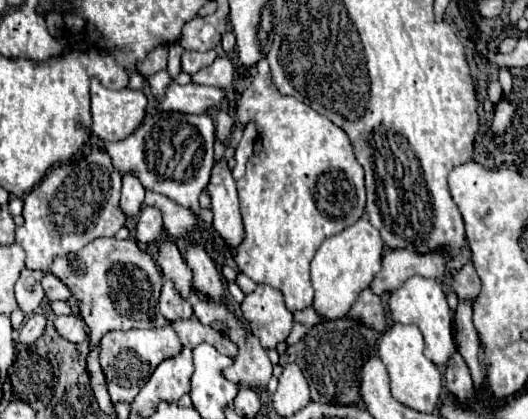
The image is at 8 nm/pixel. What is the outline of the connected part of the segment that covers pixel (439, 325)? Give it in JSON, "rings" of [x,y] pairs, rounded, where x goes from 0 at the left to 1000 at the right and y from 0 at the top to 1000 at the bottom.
{"rings":[[[780,661],[758,690],[742,695],[735,709],[735,742],[746,766],[788,776],[807,814],[807,852],[830,876],[848,876],[856,847],[864,842],[864,819],[856,800],[856,747],[845,723],[845,699],[837,680],[822,666]]]}

